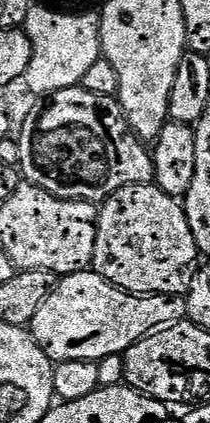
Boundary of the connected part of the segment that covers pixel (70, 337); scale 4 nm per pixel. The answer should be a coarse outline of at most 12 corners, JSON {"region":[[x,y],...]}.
{"region":[[63,276],[28,325],[51,360],[121,357],[185,296]]}

